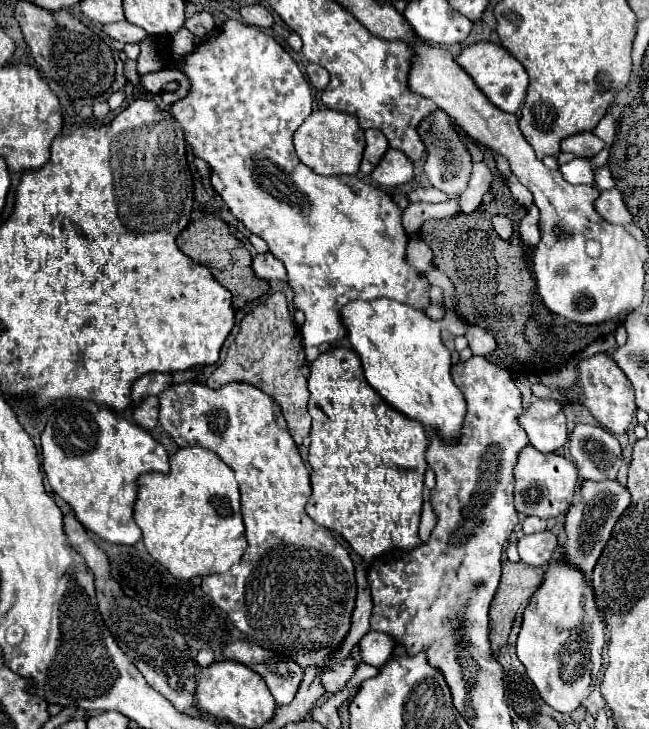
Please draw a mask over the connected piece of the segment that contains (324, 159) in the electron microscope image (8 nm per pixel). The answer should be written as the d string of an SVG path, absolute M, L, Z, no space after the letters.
M322 108L312 112L294 134L294 148L298 158L320 176L354 176L360 170L362 154L366 148L364 132L358 120L350 114Z

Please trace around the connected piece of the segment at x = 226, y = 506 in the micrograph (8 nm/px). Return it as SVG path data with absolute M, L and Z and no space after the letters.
M194 446L194 448L180 448L172 458L170 458L170 474L156 474L156 472L148 472L148 474L142 474L142 478L138 478L138 496L136 496L136 502L134 502L134 520L136 524L140 526L142 530L142 540L144 540L144 546L148 550L148 554L160 562L166 570L170 570L172 576L176 578L182 578L182 580L190 580L194 576L208 576L208 574L222 574L226 572L232 564L236 564L242 556L242 550L248 546L246 538L244 538L244 524L242 524L242 516L240 516L240 492L238 492L238 484L236 484L236 478L234 478L234 472L218 458L216 452L208 450L208 448L200 448L200 446Z

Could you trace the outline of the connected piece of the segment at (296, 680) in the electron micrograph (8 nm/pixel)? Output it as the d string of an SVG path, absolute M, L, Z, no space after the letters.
M234 642L234 644L228 644L224 650L222 650L222 658L230 658L230 660L236 660L236 662L244 662L248 668L252 668L254 672L258 672L264 680L266 680L266 686L272 690L272 696L276 700L276 704L290 704L300 688L300 682L304 678L304 670L288 656L284 654L278 654L278 652L272 652L272 650L266 650L262 646L256 646L256 644L250 644L250 642Z

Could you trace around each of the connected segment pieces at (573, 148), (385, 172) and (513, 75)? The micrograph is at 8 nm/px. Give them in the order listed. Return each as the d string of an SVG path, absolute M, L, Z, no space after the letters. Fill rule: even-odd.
M582 132L580 136L570 136L566 140L562 140L562 152L572 152L574 156L596 156L598 152L602 152L602 140L598 136L594 136L592 132Z
M388 148L380 164L372 172L372 180L380 186L400 186L414 176L412 160L398 148Z
M494 42L470 44L460 52L456 60L497 108L511 114L520 108L528 92L528 74L524 66L516 58L512 58L512 54L504 46L494 44Z

